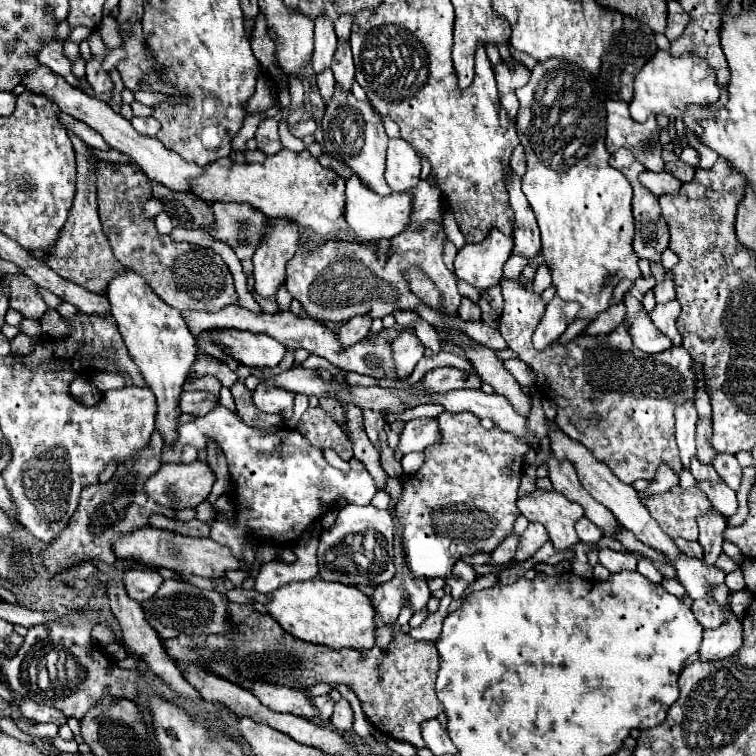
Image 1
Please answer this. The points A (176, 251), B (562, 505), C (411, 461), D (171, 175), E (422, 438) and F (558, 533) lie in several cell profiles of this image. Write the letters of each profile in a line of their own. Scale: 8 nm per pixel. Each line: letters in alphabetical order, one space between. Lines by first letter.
A
B F
C
D
E

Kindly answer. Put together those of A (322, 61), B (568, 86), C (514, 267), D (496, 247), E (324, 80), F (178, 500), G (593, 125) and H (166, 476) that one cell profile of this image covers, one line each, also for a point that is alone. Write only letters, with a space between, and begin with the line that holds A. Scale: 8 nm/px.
A
B G
C
D
E
F H

